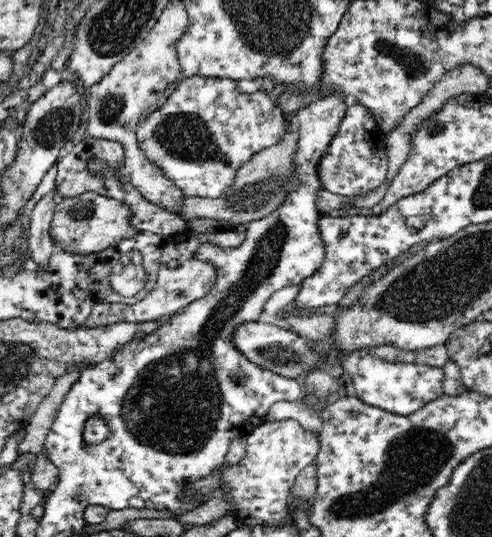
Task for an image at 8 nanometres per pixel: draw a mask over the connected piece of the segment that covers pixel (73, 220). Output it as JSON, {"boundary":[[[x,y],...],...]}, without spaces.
{"boundary":[[[85,191],[75,197],[57,200],[53,222],[51,223],[51,238],[53,243],[60,242],[67,253],[89,255],[117,245],[121,239],[133,237],[137,230],[130,225],[131,208],[127,203],[103,196],[99,193]]]}

